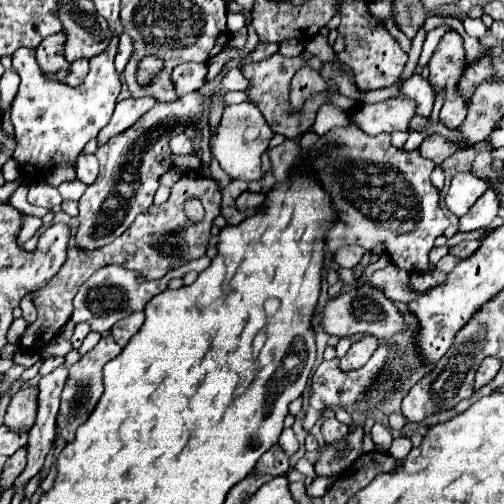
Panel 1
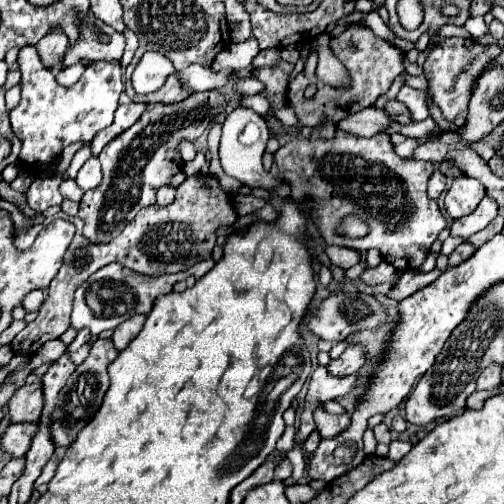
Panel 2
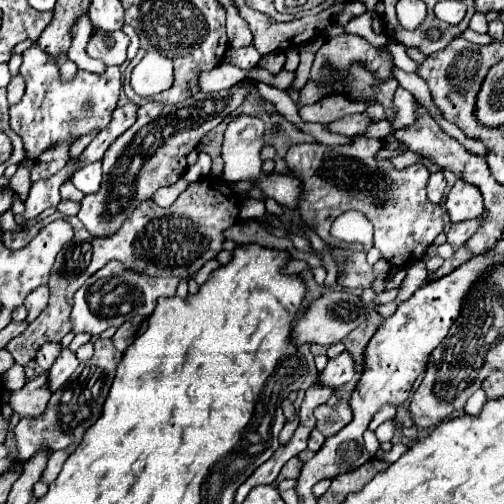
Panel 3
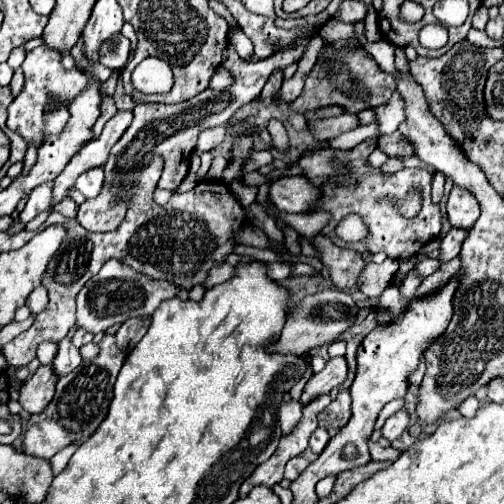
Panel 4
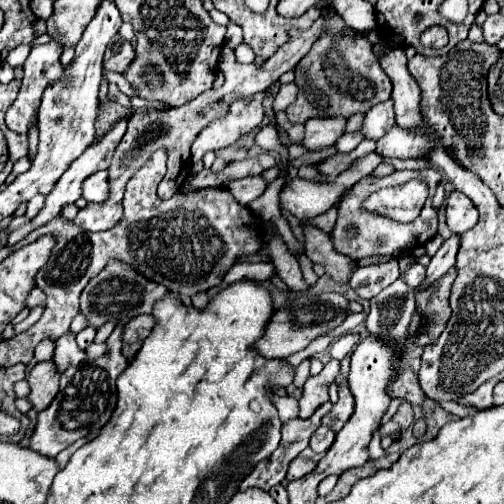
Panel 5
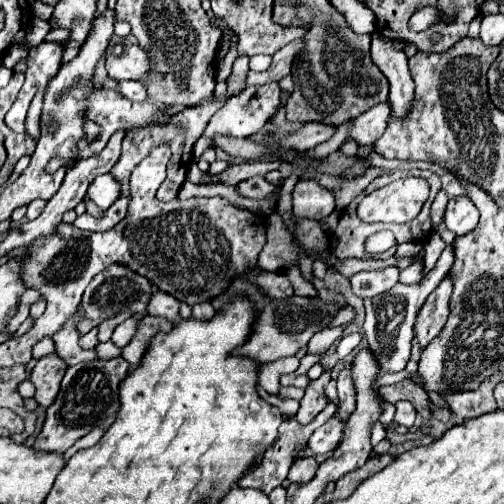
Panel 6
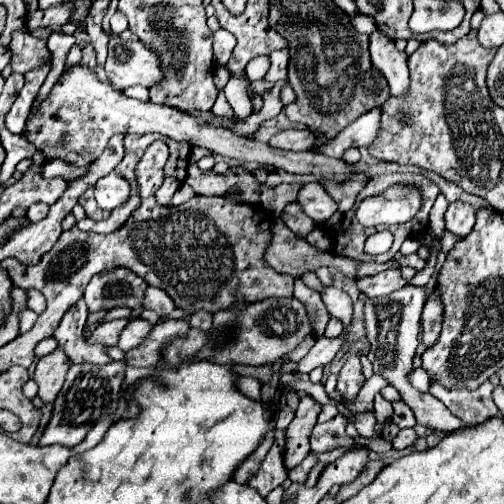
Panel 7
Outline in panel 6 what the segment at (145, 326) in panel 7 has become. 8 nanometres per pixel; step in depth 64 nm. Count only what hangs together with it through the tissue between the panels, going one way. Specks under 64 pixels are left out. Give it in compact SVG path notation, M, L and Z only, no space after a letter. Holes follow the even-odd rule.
M128 318L126 322L122 322L114 334L112 334L112 342L122 348L124 344L128 344L128 340L132 338L132 332L136 332L136 324L138 324L138 318Z

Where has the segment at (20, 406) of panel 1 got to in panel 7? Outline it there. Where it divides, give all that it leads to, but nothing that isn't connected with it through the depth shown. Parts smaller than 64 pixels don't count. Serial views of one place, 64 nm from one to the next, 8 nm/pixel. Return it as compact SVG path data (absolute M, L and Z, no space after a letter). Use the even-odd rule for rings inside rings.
M56 348L52 354L38 360L34 370L34 382L38 384L38 398L44 404L52 404L64 384L64 376L70 368L70 360Z

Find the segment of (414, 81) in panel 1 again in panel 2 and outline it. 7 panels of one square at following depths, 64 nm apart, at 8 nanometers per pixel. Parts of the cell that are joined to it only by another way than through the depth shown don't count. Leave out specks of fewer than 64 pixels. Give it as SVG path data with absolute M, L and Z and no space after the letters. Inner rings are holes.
M402 86L402 90L398 92L396 98L408 106L414 122L426 120L430 116L430 110L428 110L430 94L426 90L416 90L412 86Z

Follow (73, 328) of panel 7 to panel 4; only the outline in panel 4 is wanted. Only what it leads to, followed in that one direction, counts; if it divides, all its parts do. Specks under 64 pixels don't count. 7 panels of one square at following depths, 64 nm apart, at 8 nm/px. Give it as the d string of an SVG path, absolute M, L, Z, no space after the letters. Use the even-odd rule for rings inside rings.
M64 338L58 346L60 346L60 350L58 350L52 366L54 366L54 374L56 374L58 378L64 378L64 376L70 374L82 360L80 360L80 354L78 354L78 348L74 348L68 338Z

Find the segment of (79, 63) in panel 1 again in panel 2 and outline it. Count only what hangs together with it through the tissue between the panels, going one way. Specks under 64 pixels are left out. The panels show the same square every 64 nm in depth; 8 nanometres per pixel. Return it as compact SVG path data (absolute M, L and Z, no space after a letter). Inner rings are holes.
M84 64L66 66L66 68L62 68L62 70L56 74L56 80L58 80L62 86L74 86L74 84L80 80L80 76L84 74L84 70L86 70Z

